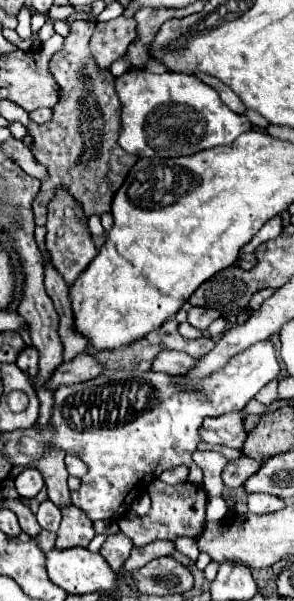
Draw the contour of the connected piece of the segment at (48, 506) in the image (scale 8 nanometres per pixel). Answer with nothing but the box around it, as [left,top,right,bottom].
[36,499,62,531]

